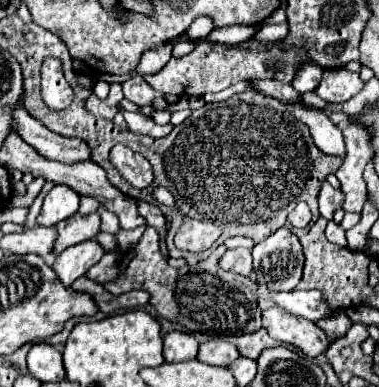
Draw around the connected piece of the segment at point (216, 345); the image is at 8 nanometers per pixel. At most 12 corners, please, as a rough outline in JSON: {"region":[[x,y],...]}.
{"region":[[222,339],[206,341],[198,361],[226,367],[238,357],[238,349]]}

